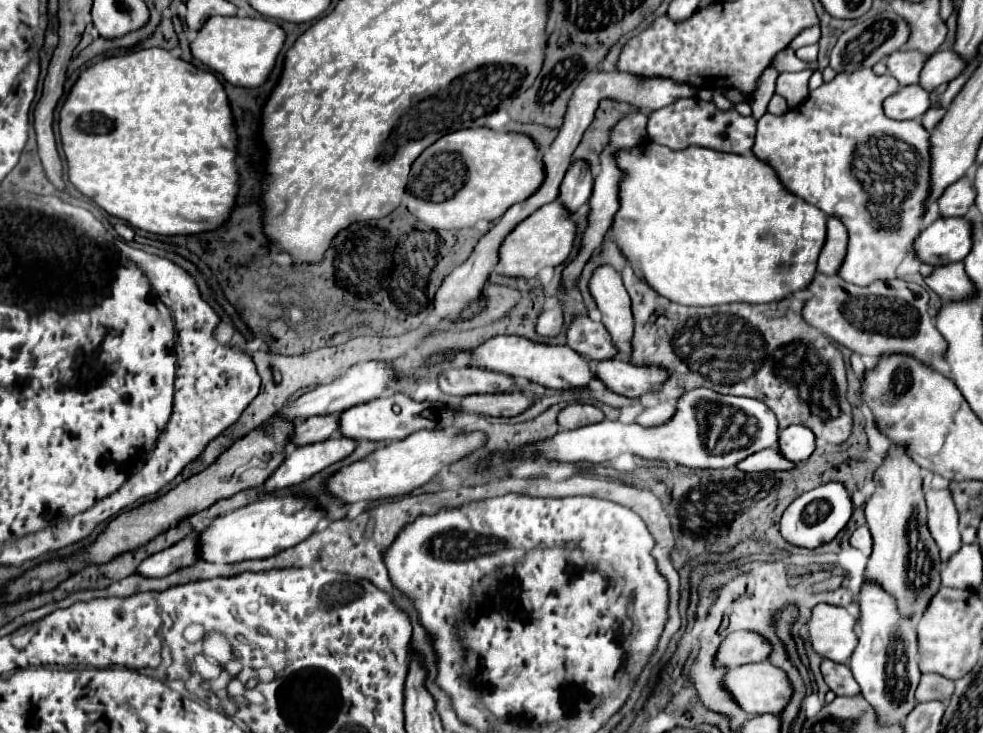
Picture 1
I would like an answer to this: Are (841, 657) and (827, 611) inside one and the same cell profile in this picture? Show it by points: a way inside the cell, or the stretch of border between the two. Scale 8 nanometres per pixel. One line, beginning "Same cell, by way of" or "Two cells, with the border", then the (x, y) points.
Same cell, by way of (828, 635)

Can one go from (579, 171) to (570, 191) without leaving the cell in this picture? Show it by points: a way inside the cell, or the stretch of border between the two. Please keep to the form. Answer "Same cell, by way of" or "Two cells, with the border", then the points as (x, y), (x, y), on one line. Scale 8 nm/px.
Same cell, by way of (572, 180)

